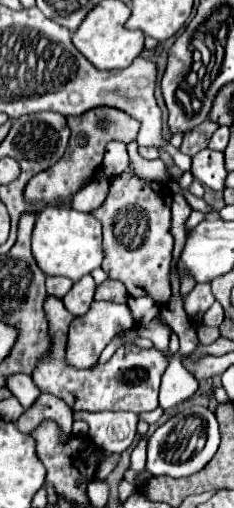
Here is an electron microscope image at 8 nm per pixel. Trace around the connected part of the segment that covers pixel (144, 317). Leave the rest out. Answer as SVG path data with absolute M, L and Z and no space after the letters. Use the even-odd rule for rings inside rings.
M150 295L130 297L128 307L130 307L130 313L134 315L136 325L148 325L160 313L160 305Z

